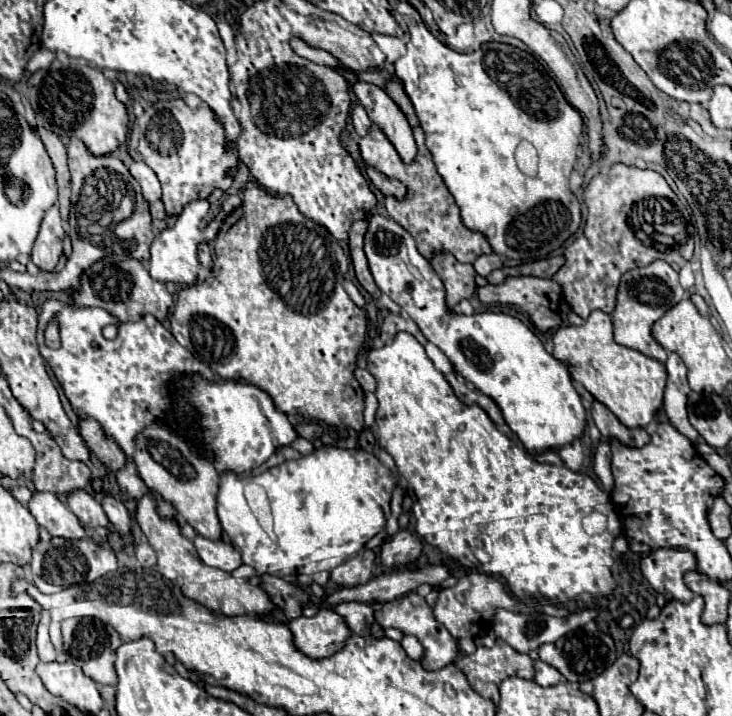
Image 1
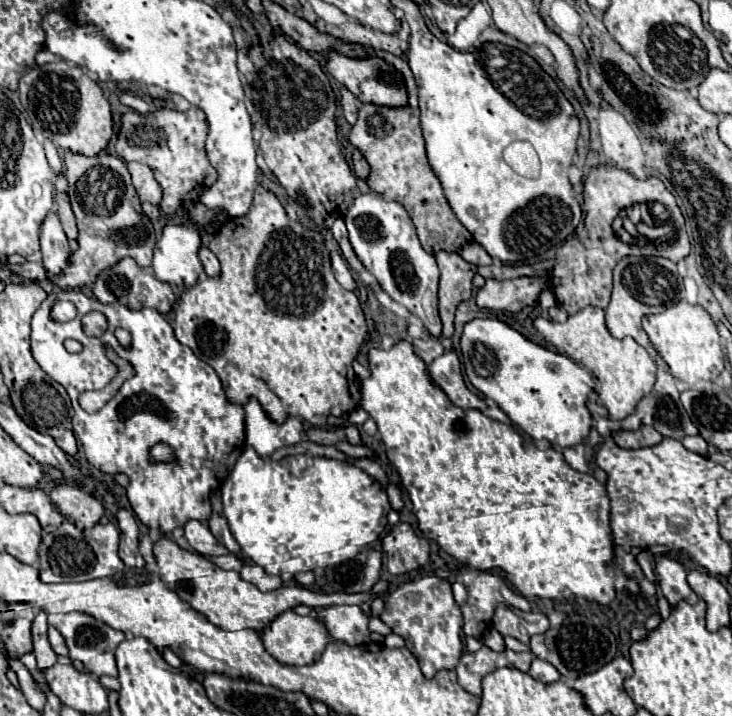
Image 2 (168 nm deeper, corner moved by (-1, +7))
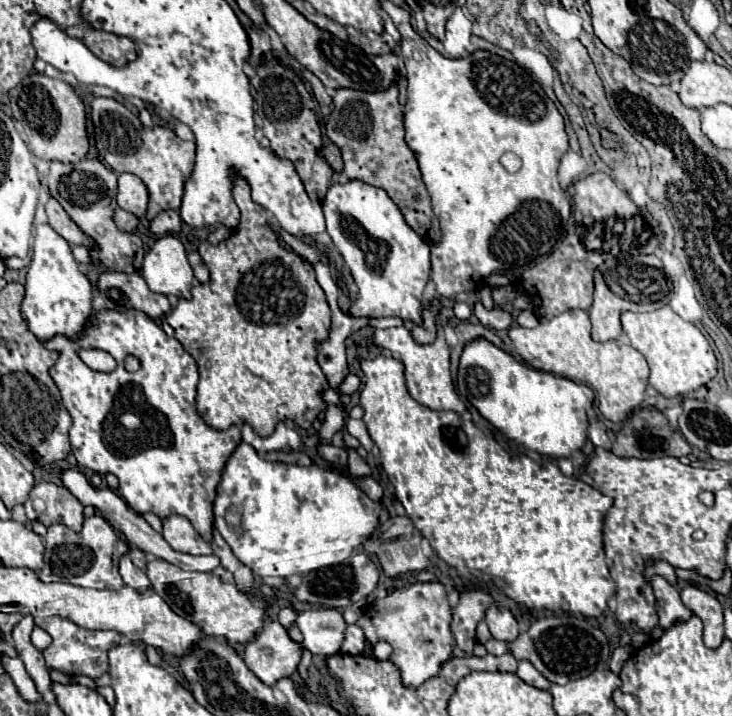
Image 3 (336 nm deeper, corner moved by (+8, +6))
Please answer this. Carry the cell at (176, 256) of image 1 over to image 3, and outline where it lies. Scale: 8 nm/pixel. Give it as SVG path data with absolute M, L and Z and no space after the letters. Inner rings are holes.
M173 235L159 237L147 251L141 275L155 293L175 295L179 299L191 297L193 269L187 261L183 243Z

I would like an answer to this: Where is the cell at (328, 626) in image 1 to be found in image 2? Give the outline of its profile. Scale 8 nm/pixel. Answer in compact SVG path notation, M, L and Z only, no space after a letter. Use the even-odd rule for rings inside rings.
M286 610L262 630L262 640L266 650L282 664L312 664L326 650L330 636L326 636L326 628L322 628L322 620L312 616L298 616L294 610Z

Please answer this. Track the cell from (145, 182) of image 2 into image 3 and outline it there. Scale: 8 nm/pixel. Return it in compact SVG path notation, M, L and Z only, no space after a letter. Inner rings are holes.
M121 173L119 175L119 193L117 193L117 205L135 217L145 217L147 211L147 187L143 181L131 173Z

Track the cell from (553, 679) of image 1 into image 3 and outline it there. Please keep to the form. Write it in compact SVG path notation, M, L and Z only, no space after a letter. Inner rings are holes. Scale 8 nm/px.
M519 661L517 675L519 675L527 685L533 685L533 687L537 687L537 689L549 689L549 687L551 687L551 683L549 683L529 661Z

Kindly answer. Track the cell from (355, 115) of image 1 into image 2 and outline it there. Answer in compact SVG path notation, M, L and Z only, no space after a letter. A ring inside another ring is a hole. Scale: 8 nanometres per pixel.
M342 88L342 110L344 110L344 118L350 122L350 124L354 124L354 120L358 120L358 100L356 100L356 96L350 92L350 90L346 90L346 88Z

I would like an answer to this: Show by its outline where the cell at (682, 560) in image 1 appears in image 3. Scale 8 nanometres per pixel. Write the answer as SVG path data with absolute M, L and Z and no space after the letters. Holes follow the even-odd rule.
M655 575L651 579L653 593L655 593L655 607L659 615L659 625L661 629L673 627L677 621L687 621L693 613L683 605L679 597L679 589L669 585L663 577Z

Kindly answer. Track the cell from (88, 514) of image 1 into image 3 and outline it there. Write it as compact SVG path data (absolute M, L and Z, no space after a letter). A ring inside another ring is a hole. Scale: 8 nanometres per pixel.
M41 481L31 489L29 499L37 513L35 519L43 525L49 527L55 523L63 523L75 533L81 531L83 505L81 501L77 501L77 497L73 497L73 493L69 493L69 489L49 481Z

